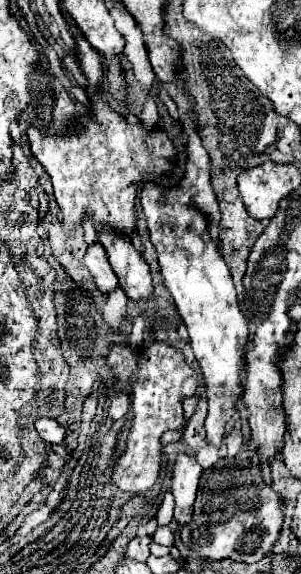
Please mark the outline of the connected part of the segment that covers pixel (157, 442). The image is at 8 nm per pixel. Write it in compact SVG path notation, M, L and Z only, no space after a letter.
M153 342L151 346L147 346L145 350L141 350L139 354L135 354L129 346L125 344L115 344L111 346L111 354L107 356L107 366L117 374L119 382L117 382L117 390L125 390L131 388L131 412L133 412L133 423L130 428L129 440L127 440L127 450L119 456L117 464L113 466L113 484L119 486L121 490L127 492L145 492L149 490L161 472L161 454L163 454L163 444L161 444L161 436L167 430L183 430L187 420L183 416L183 398L189 398L197 392L197 374L189 368L189 364L185 362L183 354L177 348L171 348L169 344L163 342Z

